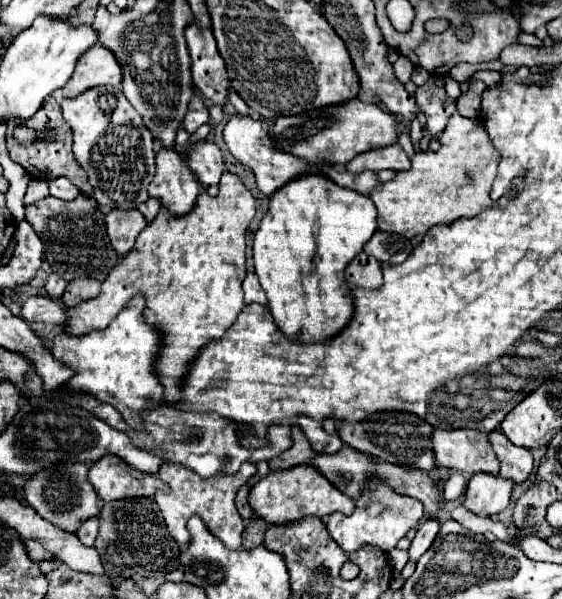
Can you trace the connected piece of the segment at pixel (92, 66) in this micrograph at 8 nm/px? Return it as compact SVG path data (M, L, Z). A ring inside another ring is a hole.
M98 44L80 56L72 78L62 88L62 94L66 98L74 98L92 86L104 84L122 88L122 66L114 52Z

